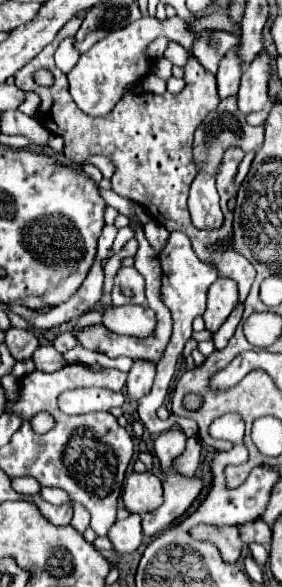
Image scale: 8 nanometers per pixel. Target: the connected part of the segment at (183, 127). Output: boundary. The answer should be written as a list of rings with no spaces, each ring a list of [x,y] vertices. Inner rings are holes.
[[[58,46],[44,48],[34,60],[30,60],[22,70],[16,72],[16,86],[24,92],[34,90],[40,94],[42,104],[38,112],[44,112],[42,124],[52,132],[66,140],[64,156],[70,162],[84,164],[88,156],[100,154],[106,156],[116,172],[112,176],[112,190],[124,198],[130,198],[138,204],[142,204],[166,230],[180,230],[184,232],[194,246],[194,252],[200,260],[210,262],[218,266],[220,276],[232,278],[238,284],[240,300],[246,300],[250,286],[254,282],[254,266],[244,258],[238,256],[238,252],[216,252],[212,254],[208,250],[208,244],[218,244],[218,240],[230,240],[230,228],[232,228],[232,212],[228,210],[226,202],[235,196],[238,188],[234,184],[234,176],[238,170],[240,160],[244,158],[244,152],[240,148],[230,148],[224,154],[224,162],[216,180],[216,188],[220,194],[220,206],[224,212],[224,224],[218,230],[198,230],[190,222],[190,214],[186,208],[186,198],[190,184],[196,176],[196,166],[192,162],[192,136],[196,126],[204,120],[204,116],[218,106],[218,94],[216,94],[216,78],[214,74],[206,72],[202,64],[190,54],[188,62],[184,66],[184,80],[186,86],[178,94],[126,94],[118,104],[116,110],[112,110],[108,116],[102,118],[90,118],[80,108],[76,108],[70,92],[68,92],[68,80],[66,74],[60,72],[54,64],[54,52]],[[38,70],[50,70],[54,76],[54,82],[50,86],[40,86],[34,82],[34,74]]]

